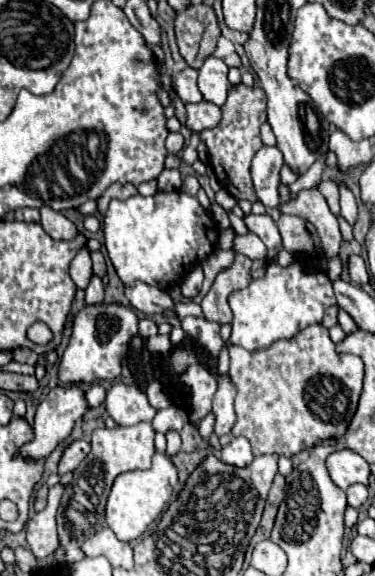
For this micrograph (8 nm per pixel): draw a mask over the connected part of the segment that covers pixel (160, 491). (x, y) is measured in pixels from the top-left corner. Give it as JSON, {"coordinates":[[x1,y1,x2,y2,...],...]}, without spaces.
{"coordinates":[[156,452,150,470,132,470,120,474,110,490,106,504,106,524,114,530,118,540,136,540,168,506,172,490,178,484,178,470,164,452]]}

